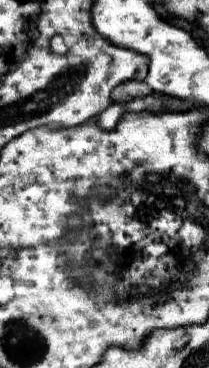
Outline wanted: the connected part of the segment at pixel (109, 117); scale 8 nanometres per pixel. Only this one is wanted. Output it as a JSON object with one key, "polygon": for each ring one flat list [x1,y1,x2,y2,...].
{"polygon":[[104,109,104,113,98,115,98,125,102,129,114,129,120,117,122,117,122,109]]}

